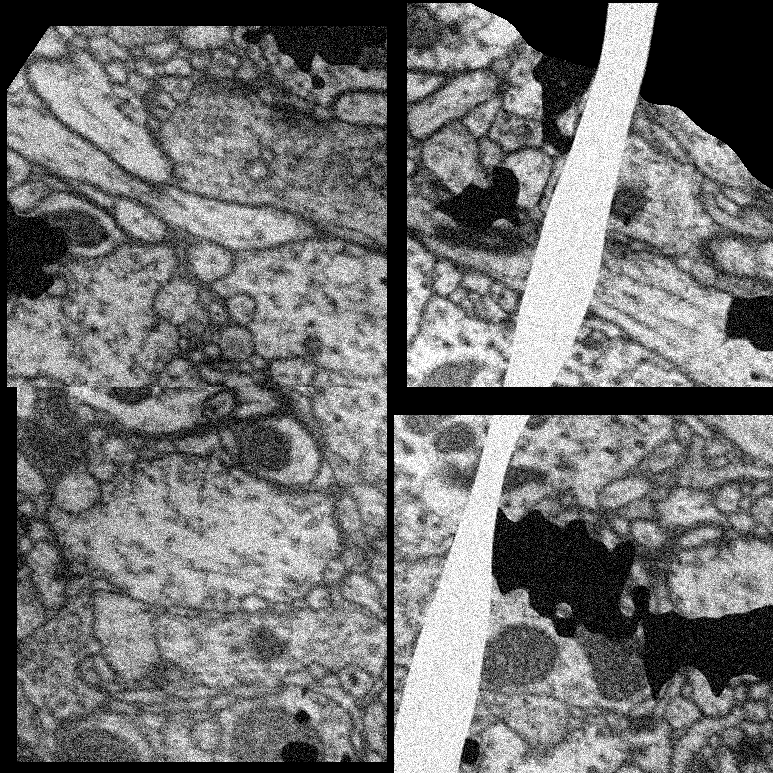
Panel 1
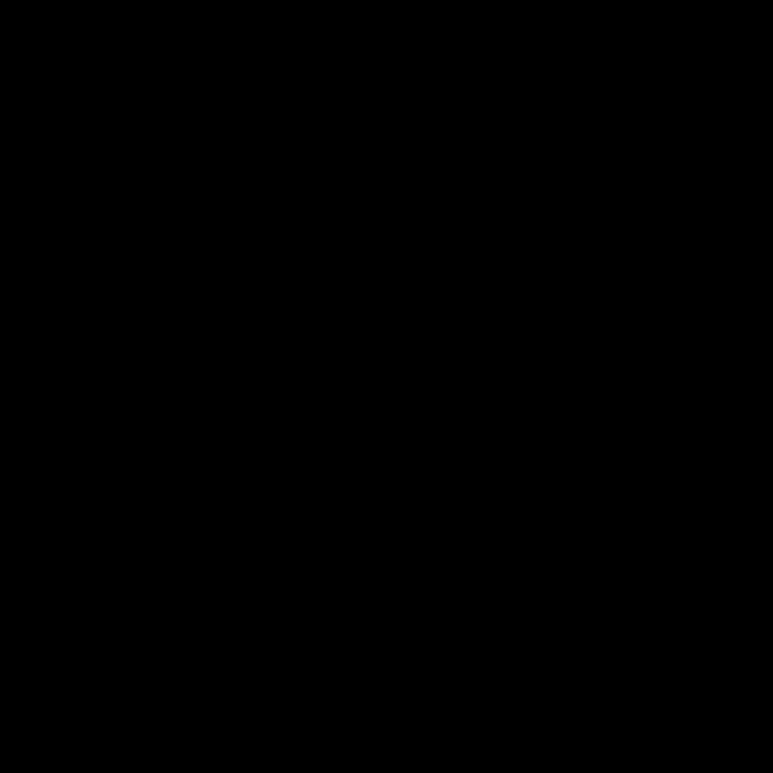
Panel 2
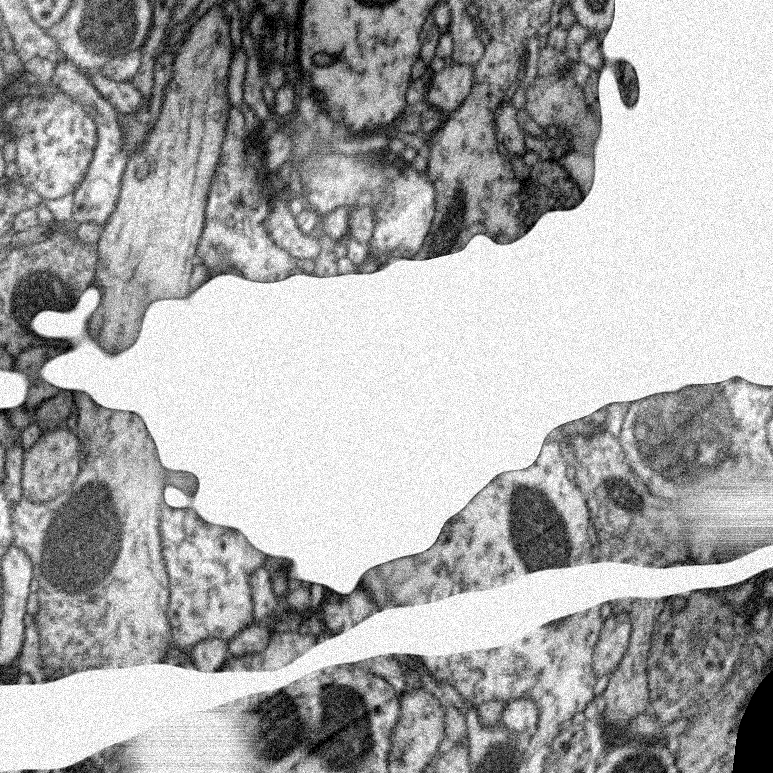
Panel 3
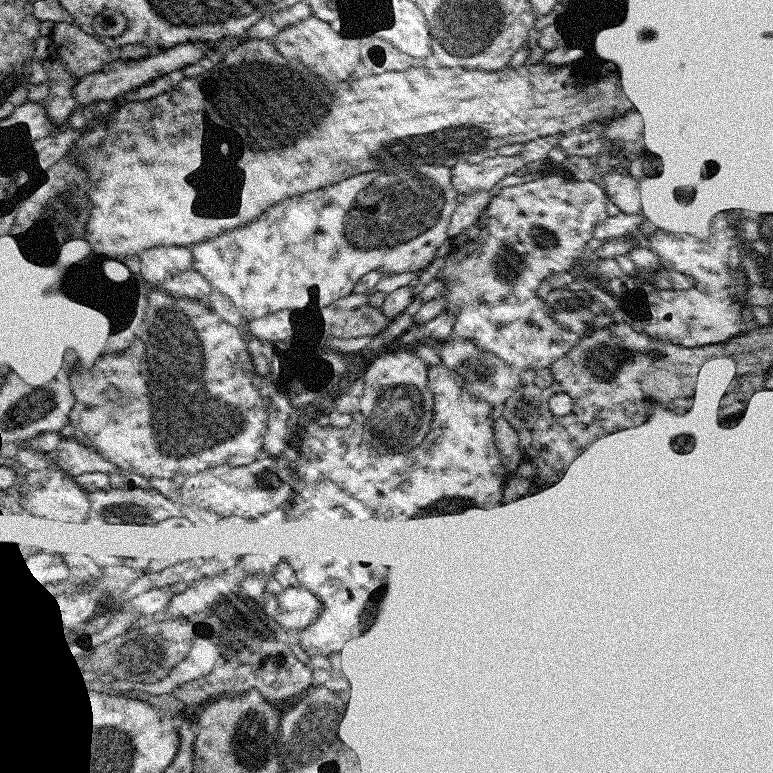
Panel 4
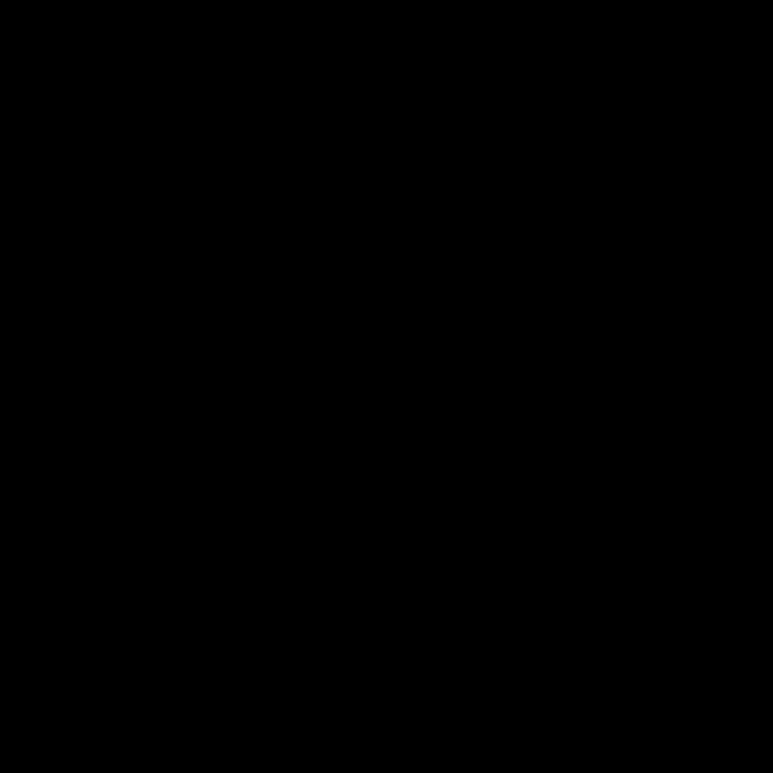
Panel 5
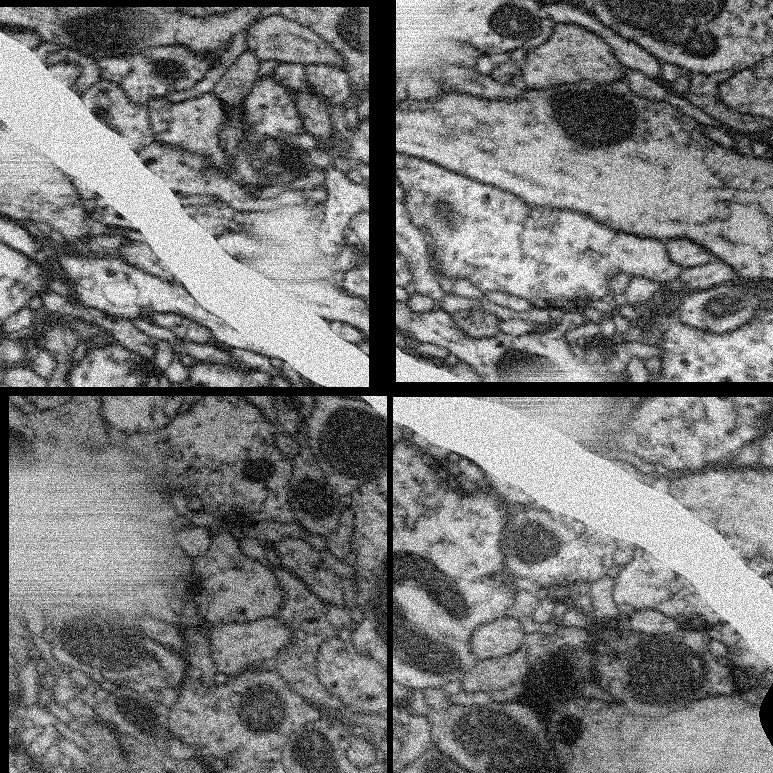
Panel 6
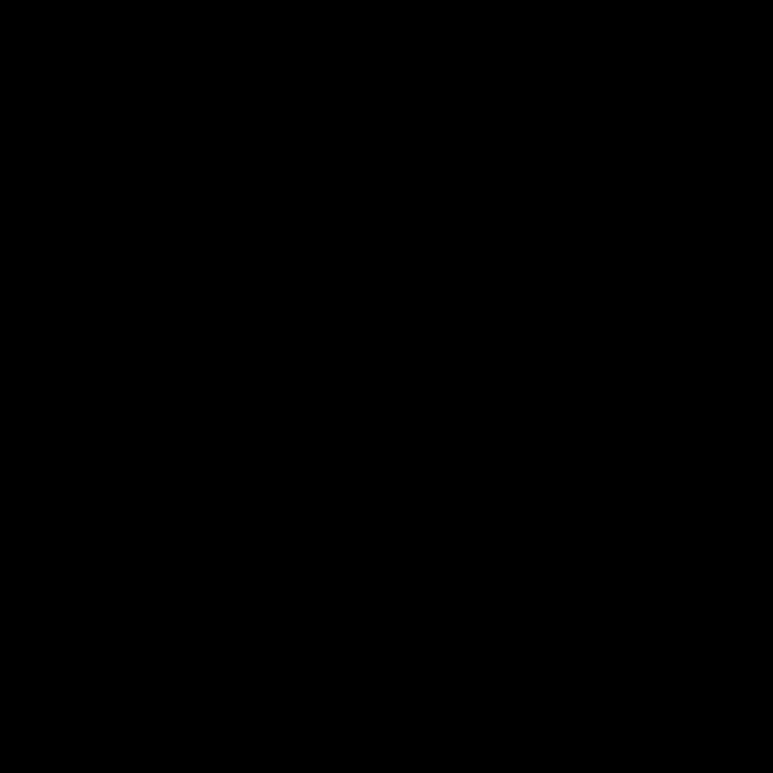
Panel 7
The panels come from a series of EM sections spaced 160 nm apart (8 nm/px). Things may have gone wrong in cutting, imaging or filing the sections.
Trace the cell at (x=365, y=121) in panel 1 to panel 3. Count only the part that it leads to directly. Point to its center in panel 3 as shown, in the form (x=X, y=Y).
(x=16, y=566)

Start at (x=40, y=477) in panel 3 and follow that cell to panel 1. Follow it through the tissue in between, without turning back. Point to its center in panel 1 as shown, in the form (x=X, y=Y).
(x=450, y=154)

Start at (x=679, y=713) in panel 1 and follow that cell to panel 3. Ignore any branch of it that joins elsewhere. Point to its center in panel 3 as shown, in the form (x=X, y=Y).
(x=513, y=136)

